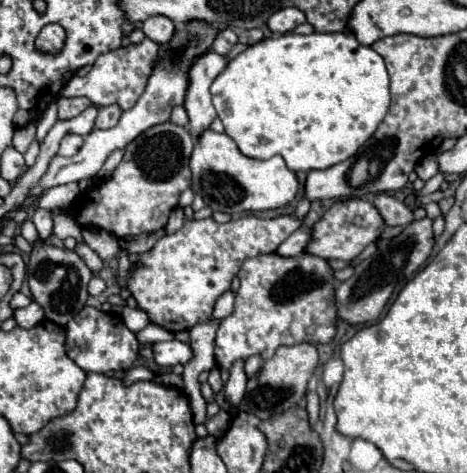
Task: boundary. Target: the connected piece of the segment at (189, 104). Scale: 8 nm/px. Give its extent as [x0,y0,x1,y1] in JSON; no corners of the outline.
[184,43,246,139]

